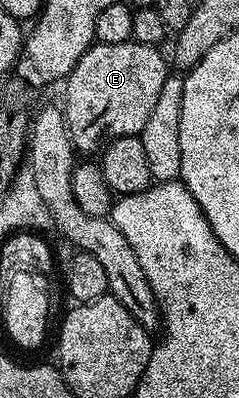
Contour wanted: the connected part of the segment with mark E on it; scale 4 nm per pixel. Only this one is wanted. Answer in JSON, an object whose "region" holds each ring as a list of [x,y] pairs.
{"region":[[[132,40],[123,43],[97,42],[73,65],[73,70],[63,82],[63,109],[74,151],[81,153],[82,150],[85,153],[82,155],[89,156],[92,155],[89,154],[92,150],[100,151],[112,139],[140,135],[143,124],[147,124],[151,111],[155,108],[155,100],[159,100],[159,92],[163,92],[166,78],[171,74],[171,70],[165,67],[165,58],[161,52],[158,47],[139,44]]]}

